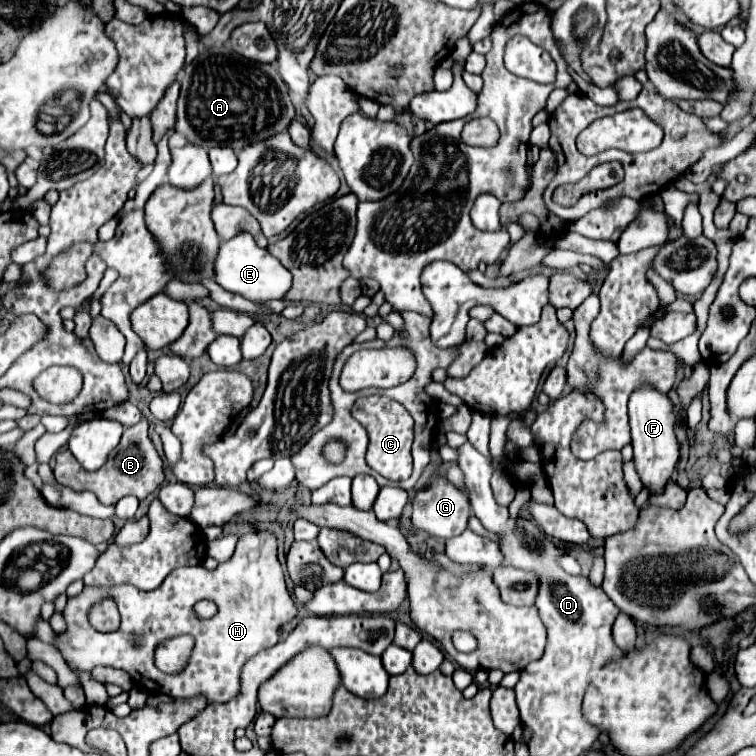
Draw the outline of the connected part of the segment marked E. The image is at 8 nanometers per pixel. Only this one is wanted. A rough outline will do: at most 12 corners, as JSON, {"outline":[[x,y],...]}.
{"outline":[[249,233],[221,241],[213,279],[251,301],[281,299],[291,273]]}

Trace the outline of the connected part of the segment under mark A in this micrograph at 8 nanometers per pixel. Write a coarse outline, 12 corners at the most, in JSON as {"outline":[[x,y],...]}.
{"outline":[[227,45],[183,67],[175,129],[207,149],[295,119],[271,63]]}

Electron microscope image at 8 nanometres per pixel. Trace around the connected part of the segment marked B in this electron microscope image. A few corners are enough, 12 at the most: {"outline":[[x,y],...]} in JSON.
{"outline":[[147,419],[123,431],[97,471],[65,449],[55,479],[103,505],[143,501],[163,483]]}

